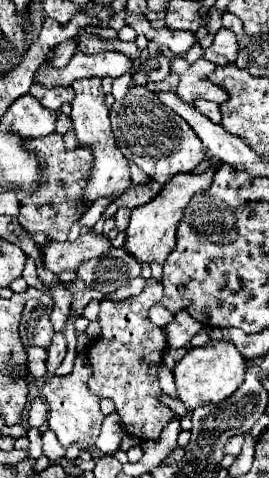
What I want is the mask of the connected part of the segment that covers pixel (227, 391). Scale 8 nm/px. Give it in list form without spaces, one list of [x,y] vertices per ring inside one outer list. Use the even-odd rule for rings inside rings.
[[[208,341],[204,347],[192,347],[174,367],[178,399],[188,411],[204,407],[208,403],[220,403],[242,385],[244,373],[244,357],[230,341]]]

